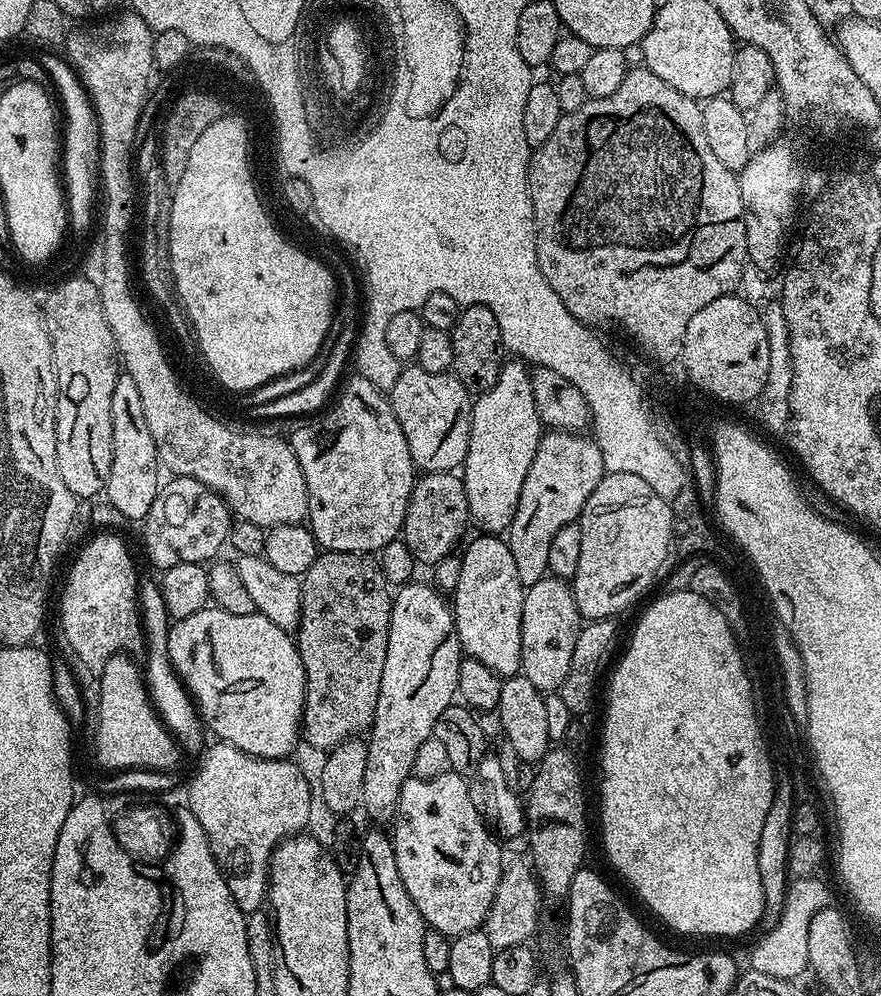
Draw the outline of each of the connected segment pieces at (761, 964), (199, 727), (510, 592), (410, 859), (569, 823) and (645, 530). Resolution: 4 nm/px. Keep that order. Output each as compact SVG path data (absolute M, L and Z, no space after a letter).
M795 877L788 885L785 894L783 910L775 925L769 927L766 933L754 946L750 954L749 967L754 970L784 980L796 980L808 968L810 920L818 910L829 905L830 894L821 877Z
M141 577L137 585L137 599L145 638L144 677L153 708L156 709L157 715L171 732L173 739L183 753L185 751L188 754L201 755L206 748L204 740L208 738L206 725L199 716L191 693L183 684L170 658L169 630L172 619L162 599L159 583L154 578L152 580Z
M480 534L462 552L462 574L450 600L456 618L456 633L463 655L490 666L500 677L507 678L520 672L522 654L522 602L526 591L514 566L507 539L496 534Z
M444 770L441 776L432 776L429 780L416 779L410 778L402 786L400 801L394 813L396 825L390 828L402 886L406 886L406 894L410 894L414 906L418 906L418 914L428 928L438 930L449 938L475 932L483 925L490 910L490 902L494 902L494 890L498 890L505 866L505 861L500 860L497 837L492 832L493 837L488 833L489 825L473 799L473 789L464 781L467 779L461 773Z
M553 747L535 765L536 777L526 790L526 839L532 851L530 863L545 897L567 897L574 874L586 864L588 808L584 805L584 780L580 777L579 762L565 747Z
M610 472L602 478L602 482L598 482L594 494L590 494L586 506L580 511L578 523L582 530L582 555L578 557L578 570L570 581L572 596L576 599L578 610L585 621L591 622L594 620L606 620L619 617L619 612L626 611L627 608L651 586L652 579L656 576L656 571L663 566L664 560L666 564L670 556L665 549L665 545L668 542L668 521L668 512L665 511L665 503L662 497L658 494L654 494L654 490L650 490L650 486L646 486L646 482L642 482L642 478L637 478L635 474L618 474L617 472Z

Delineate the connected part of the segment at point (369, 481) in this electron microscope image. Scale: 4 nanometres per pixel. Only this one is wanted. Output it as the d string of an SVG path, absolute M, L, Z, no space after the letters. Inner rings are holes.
M359 374L350 376L343 381L331 407L319 417L320 428L316 424L308 424L312 422L301 423L304 425L290 436L290 443L306 478L306 524L311 528L317 545L330 552L376 554L401 535L412 485L418 479L418 469L410 458L410 446L406 446L402 426L398 426L398 418L394 418L391 399L379 392L374 382L367 378Z

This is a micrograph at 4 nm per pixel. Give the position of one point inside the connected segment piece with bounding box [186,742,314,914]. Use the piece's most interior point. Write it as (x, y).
(247, 806)

